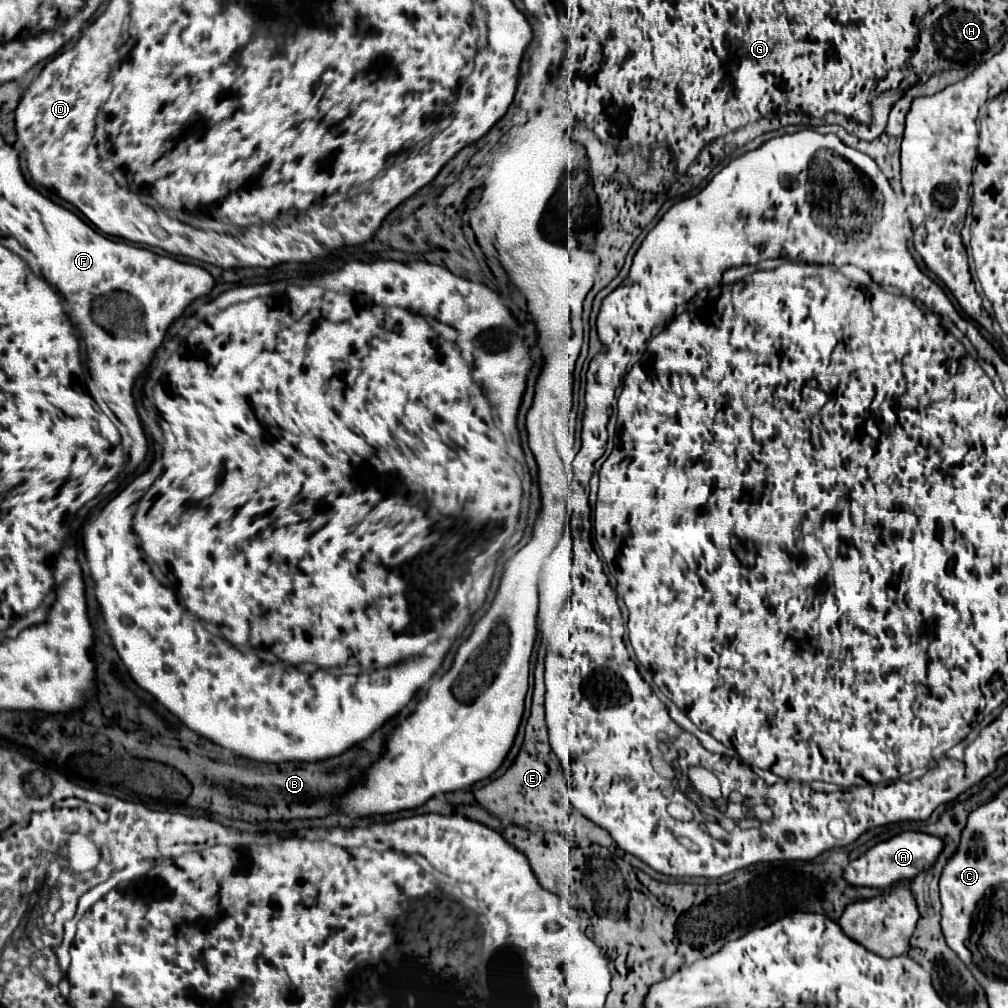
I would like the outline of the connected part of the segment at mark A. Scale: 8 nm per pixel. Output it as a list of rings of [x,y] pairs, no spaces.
[[[904,831],[888,841],[874,845],[872,849],[862,853],[856,861],[848,863],[842,871],[842,877],[846,877],[846,881],[850,881],[852,885],[884,889],[898,879],[914,879],[918,873],[926,871],[936,861],[942,847],[944,847],[942,839],[938,839],[934,835],[926,835],[926,833],[918,833],[918,831]]]

